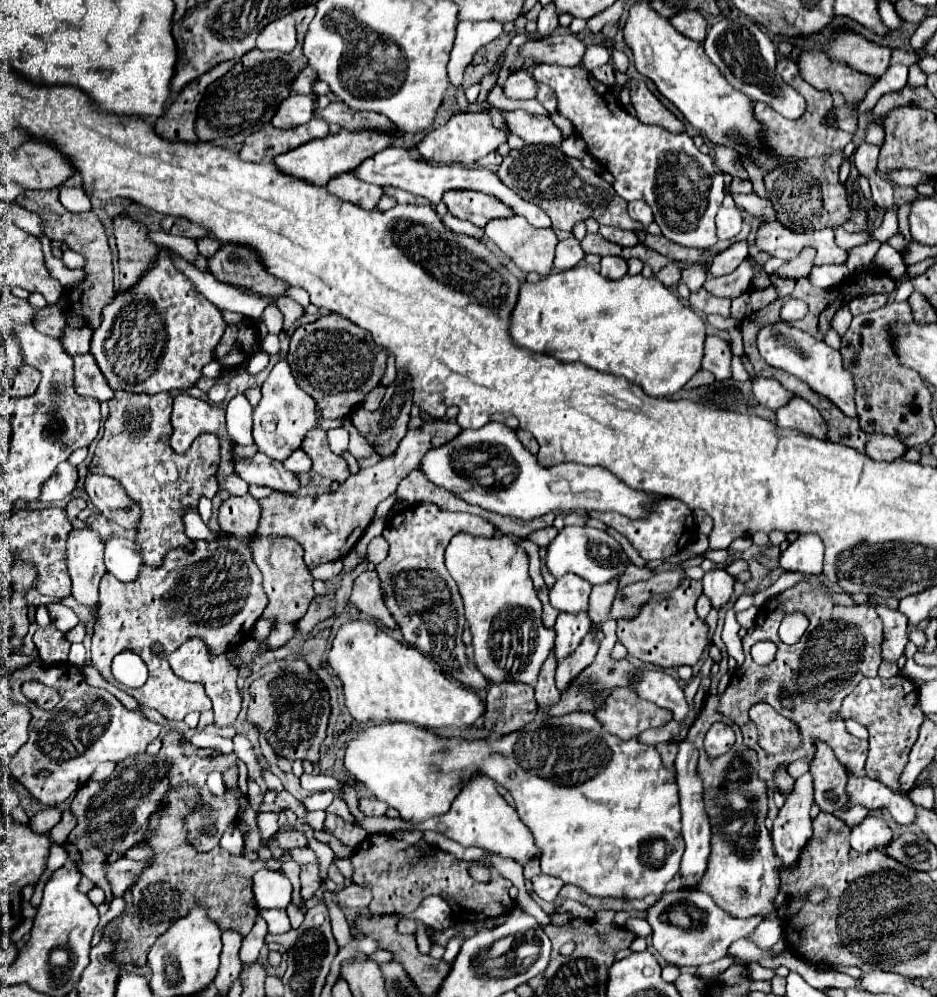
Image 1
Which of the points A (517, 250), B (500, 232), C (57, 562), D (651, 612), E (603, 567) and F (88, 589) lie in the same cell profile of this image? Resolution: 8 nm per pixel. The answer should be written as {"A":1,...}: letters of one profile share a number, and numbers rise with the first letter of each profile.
{"A":1,"B":1,"C":2,"D":3,"E":4,"F":5}

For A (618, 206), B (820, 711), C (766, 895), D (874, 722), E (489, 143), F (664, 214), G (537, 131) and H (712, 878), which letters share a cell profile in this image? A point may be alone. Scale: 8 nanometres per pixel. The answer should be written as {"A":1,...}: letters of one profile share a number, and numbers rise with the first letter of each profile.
{"A":1,"B":2,"C":3,"D":4,"E":5,"F":6,"G":7,"H":3}

